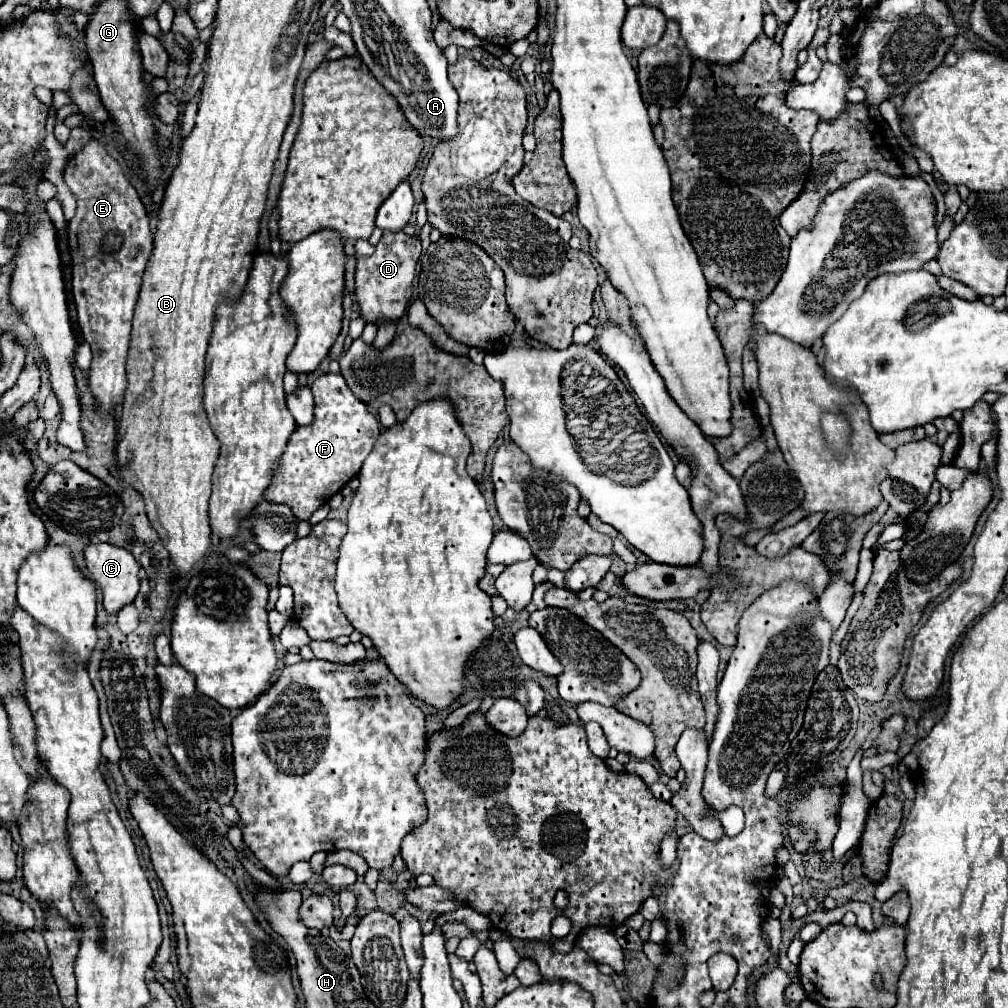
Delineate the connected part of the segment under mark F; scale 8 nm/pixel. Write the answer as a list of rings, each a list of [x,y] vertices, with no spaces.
[[[323,374],[315,378],[311,392],[315,398],[315,420],[311,426],[299,426],[291,434],[287,452],[283,452],[273,482],[263,494],[267,502],[291,506],[299,520],[311,518],[319,506],[359,474],[359,468],[381,430],[377,418],[355,398],[341,374]]]

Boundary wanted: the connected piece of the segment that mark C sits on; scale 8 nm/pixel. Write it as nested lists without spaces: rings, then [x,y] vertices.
[[[99,542],[99,544],[89,544],[85,548],[85,562],[87,562],[87,570],[91,574],[91,580],[97,588],[101,588],[103,592],[103,608],[107,610],[107,614],[117,614],[121,608],[133,604],[137,592],[139,592],[139,562],[133,558],[131,552]]]

